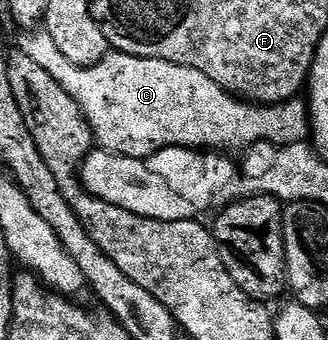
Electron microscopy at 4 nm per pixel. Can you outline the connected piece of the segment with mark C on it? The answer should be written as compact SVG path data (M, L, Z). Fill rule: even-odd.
M36 28L29 38L24 38L18 47L19 53L30 56L34 64L46 68L58 84L82 108L85 120L90 124L95 145L131 158L150 158L171 146L203 148L217 152L244 150L255 142L273 142L273 147L289 146L305 141L310 134L310 106L307 101L293 100L275 104L253 104L243 98L234 98L214 80L202 76L194 68L170 64L166 60L150 60L119 52L109 52L96 66L75 66L58 52L58 44L48 34L47 29Z

